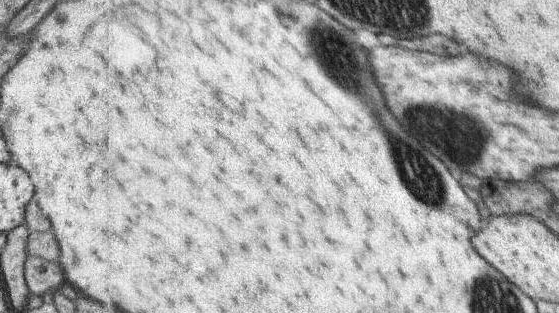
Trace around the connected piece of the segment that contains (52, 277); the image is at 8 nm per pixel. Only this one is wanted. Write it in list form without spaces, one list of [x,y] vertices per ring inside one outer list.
[[[26,256],[23,262],[23,277],[30,295],[42,296],[60,286],[63,274],[59,263],[40,257]]]

